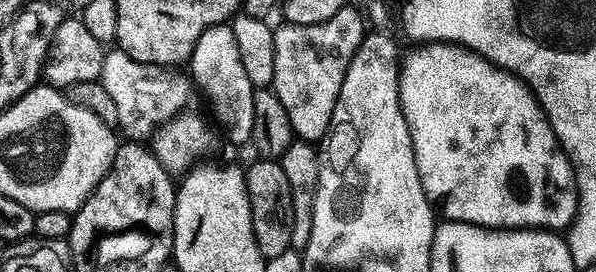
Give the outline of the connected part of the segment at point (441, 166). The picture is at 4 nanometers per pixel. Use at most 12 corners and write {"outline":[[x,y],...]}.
{"outline":[[453,42],[398,71],[443,219],[569,227],[574,170],[509,70]]}

